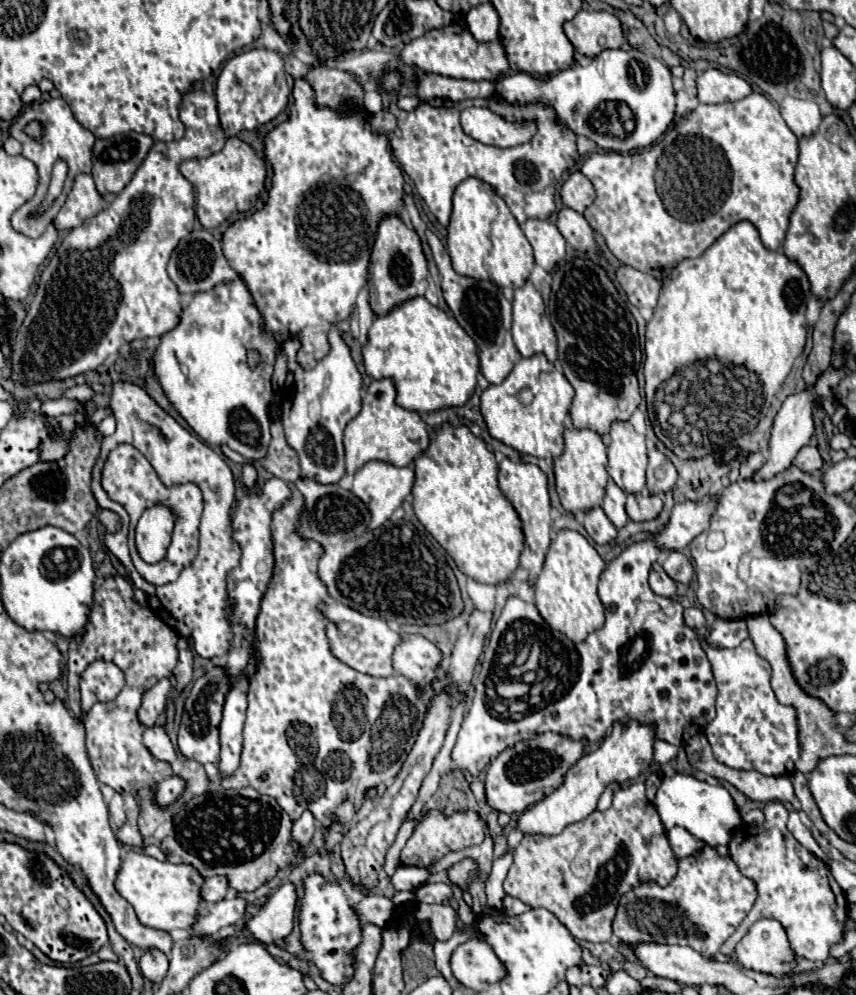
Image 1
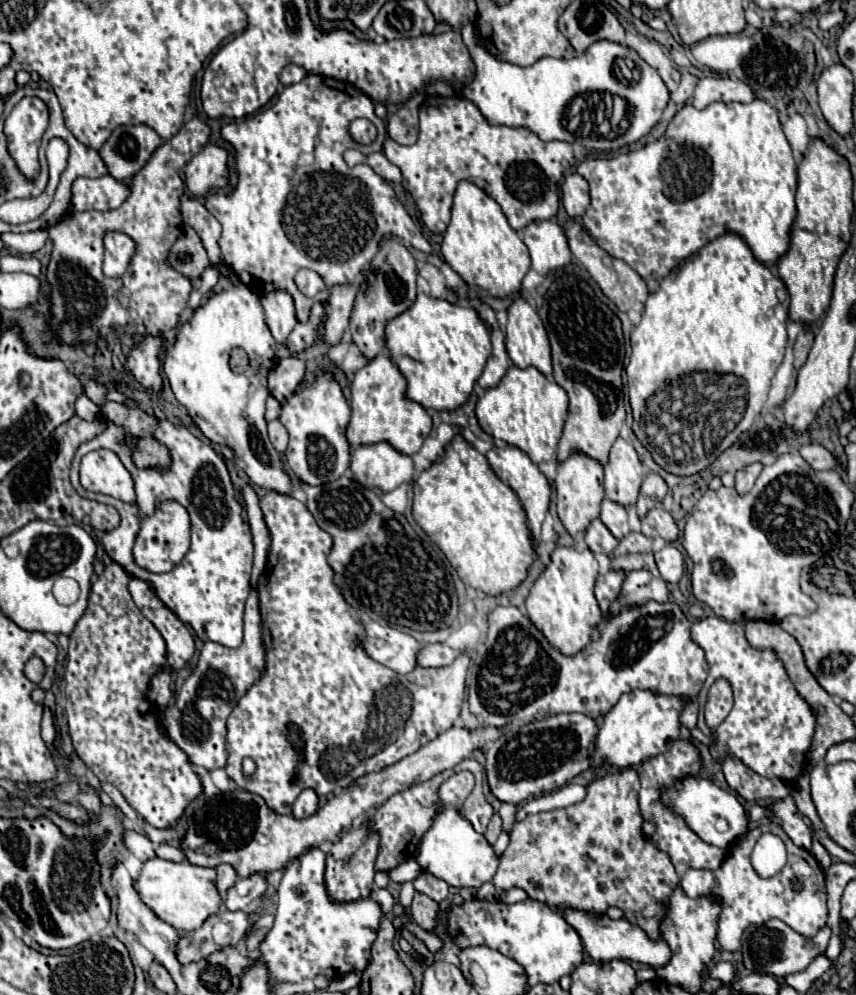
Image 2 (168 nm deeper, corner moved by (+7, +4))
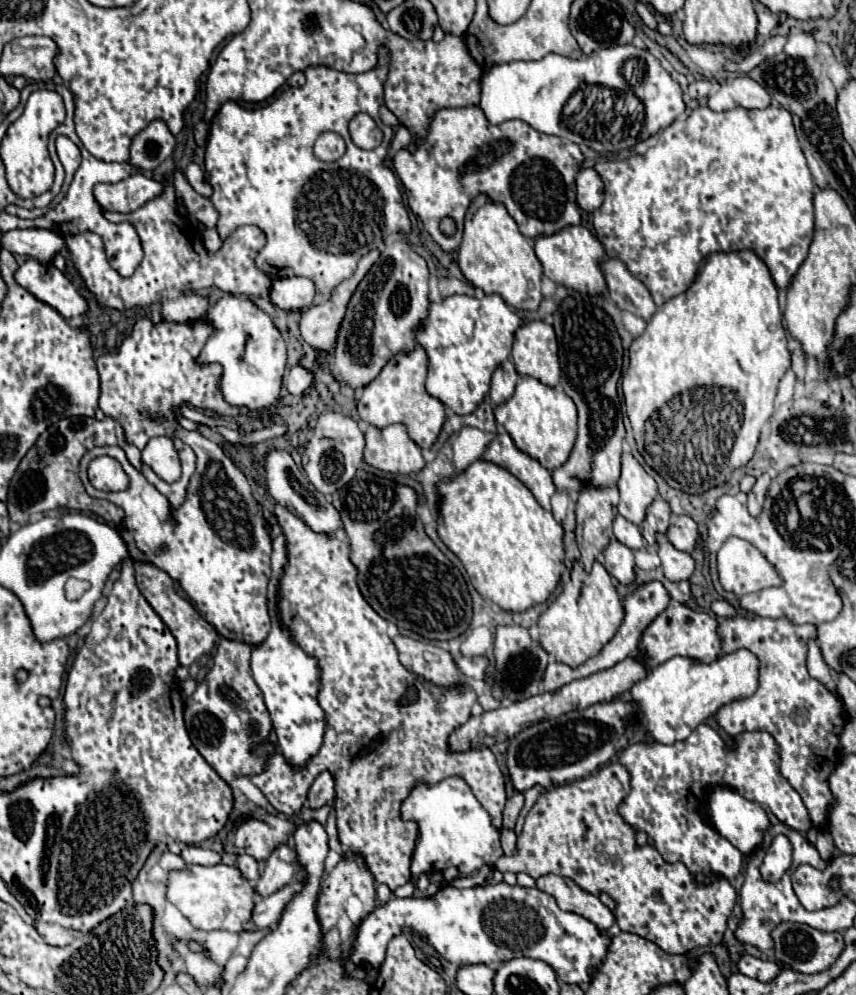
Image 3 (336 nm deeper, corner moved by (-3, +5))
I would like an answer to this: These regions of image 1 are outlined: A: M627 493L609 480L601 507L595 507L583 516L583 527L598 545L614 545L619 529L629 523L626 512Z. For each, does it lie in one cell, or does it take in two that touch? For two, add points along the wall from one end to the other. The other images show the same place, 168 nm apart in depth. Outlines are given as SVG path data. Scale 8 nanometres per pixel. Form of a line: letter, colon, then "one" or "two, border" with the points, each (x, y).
A: two, border (601, 507), (605, 516), (617, 530)

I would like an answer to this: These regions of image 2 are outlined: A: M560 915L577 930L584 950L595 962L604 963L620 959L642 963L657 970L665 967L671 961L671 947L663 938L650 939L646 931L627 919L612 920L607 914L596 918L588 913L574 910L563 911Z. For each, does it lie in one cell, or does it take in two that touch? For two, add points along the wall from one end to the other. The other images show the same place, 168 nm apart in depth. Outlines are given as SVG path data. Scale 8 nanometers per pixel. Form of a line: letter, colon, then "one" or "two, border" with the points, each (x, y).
A: one

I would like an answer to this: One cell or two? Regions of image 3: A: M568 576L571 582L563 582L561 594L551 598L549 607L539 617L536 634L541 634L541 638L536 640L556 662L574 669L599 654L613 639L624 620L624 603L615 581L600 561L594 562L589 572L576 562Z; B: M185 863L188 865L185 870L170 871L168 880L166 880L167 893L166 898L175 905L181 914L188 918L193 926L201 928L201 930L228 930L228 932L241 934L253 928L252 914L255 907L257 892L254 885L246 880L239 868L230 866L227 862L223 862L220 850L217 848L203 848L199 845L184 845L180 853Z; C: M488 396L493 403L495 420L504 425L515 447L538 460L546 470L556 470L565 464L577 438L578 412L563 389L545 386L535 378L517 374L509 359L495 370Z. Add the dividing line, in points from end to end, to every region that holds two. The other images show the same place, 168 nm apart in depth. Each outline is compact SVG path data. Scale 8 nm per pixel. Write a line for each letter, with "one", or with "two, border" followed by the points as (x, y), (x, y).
A: one
B: two, border (222, 862), (207, 866), (198, 864), (188, 866)
C: two, border (520, 375), (511, 395), (494, 407)

